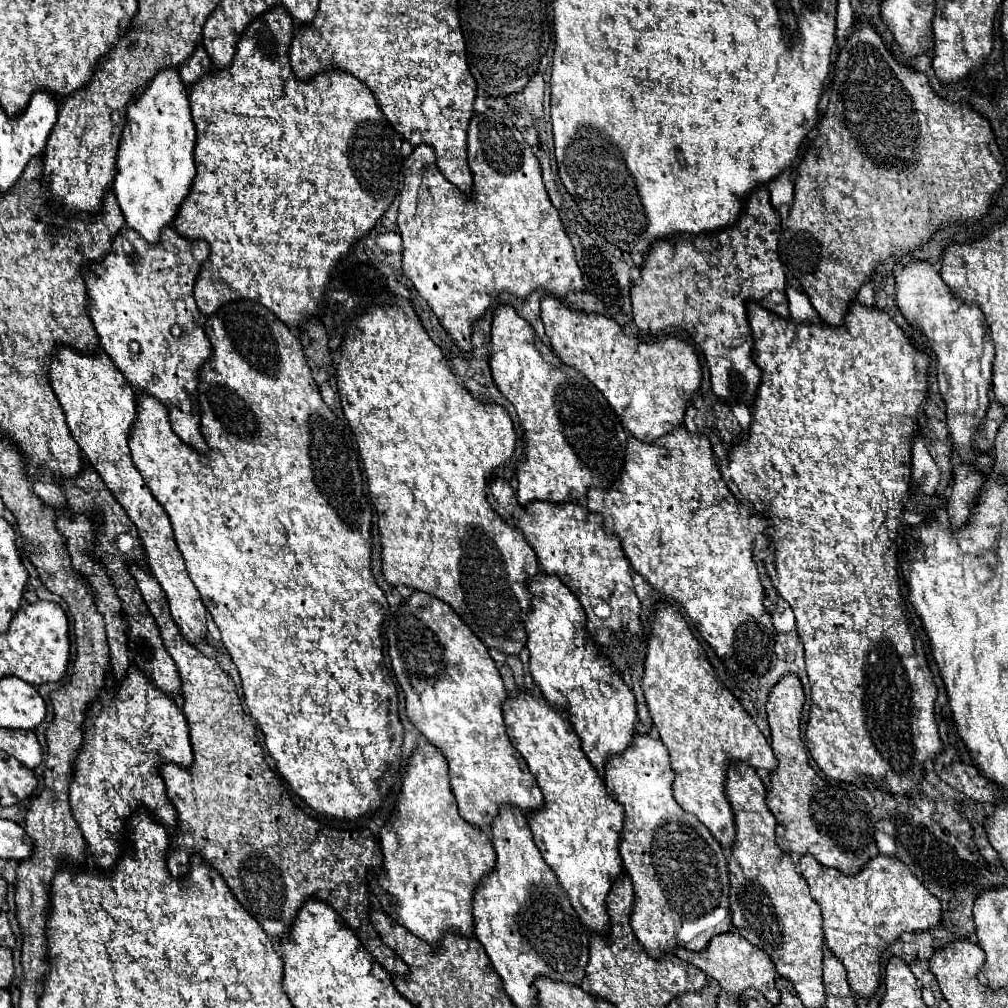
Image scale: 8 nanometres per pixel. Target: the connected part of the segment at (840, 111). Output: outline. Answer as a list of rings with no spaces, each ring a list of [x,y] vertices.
[[[860,17],[854,19],[854,31],[846,39],[846,45],[840,49],[834,67],[836,67],[836,73],[834,73],[832,91],[830,91],[830,105],[828,105],[826,113],[822,115],[822,119],[818,121],[818,127],[816,127],[818,133],[812,139],[808,151],[804,153],[804,157],[798,165],[798,171],[796,171],[798,175],[794,182],[794,205],[792,205],[788,221],[786,221],[786,227],[788,227],[786,235],[782,233],[782,237],[780,237],[778,253],[780,253],[782,265],[786,265],[790,269],[790,273],[800,281],[804,293],[810,297],[820,319],[828,325],[838,327],[838,325],[842,325],[844,315],[848,313],[850,301],[856,299],[860,285],[870,279],[870,275],[876,271],[878,263],[884,263],[886,259],[900,259],[902,255],[914,251],[914,247],[910,243],[926,243],[940,225],[954,223],[954,221],[980,219],[982,215],[986,215],[986,211],[990,209],[990,201],[996,197],[998,189],[1002,187],[1002,183],[1006,179],[1006,171],[1004,171],[1002,155],[996,145],[990,123],[980,113],[976,113],[970,105],[950,103],[944,97],[936,95],[924,73],[900,63],[890,53],[890,49],[886,47],[882,37],[876,33],[876,29],[870,25],[870,21],[860,19]]]

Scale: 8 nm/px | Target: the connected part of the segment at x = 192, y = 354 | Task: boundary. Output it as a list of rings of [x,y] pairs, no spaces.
[[[170,225],[162,231],[160,241],[150,245],[130,227],[122,227],[112,239],[110,253],[84,269],[86,291],[90,299],[90,317],[100,337],[100,347],[110,355],[114,365],[128,377],[128,383],[138,391],[156,397],[170,413],[174,433],[190,447],[206,453],[208,445],[200,433],[198,409],[198,369],[210,359],[210,341],[204,333],[204,315],[194,301],[194,283],[202,261],[208,257],[206,241],[190,241],[178,235]]]

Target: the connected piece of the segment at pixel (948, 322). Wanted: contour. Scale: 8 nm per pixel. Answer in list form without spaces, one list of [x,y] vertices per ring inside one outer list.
[[[912,259],[910,263],[896,263],[894,265],[894,281],[896,281],[896,301],[902,315],[908,319],[912,327],[922,329],[930,347],[938,359],[938,387],[944,395],[946,403],[946,417],[950,435],[954,439],[954,487],[952,495],[948,497],[948,517],[952,529],[960,529],[966,525],[970,517],[970,509],[982,487],[984,477],[974,471],[968,463],[972,461],[978,451],[972,447],[974,431],[982,425],[988,405],[990,405],[990,383],[992,383],[992,361],[994,361],[994,347],[990,327],[984,319],[984,313],[978,305],[968,305],[958,299],[950,287],[942,281],[938,269],[930,261]]]

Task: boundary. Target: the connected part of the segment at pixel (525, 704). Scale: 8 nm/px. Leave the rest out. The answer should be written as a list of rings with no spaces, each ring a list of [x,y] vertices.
[[[518,691],[516,695],[508,695],[502,705],[502,711],[504,711],[504,723],[508,727],[508,737],[512,745],[526,759],[530,773],[534,775],[544,797],[542,809],[528,813],[528,825],[532,829],[534,843],[544,855],[544,861],[560,877],[558,881],[570,895],[576,913],[582,917],[582,925],[586,925],[590,931],[596,933],[608,933],[610,919],[606,917],[606,893],[610,891],[610,885],[616,881],[616,877],[620,877],[624,871],[618,853],[618,837],[622,831],[624,807],[608,795],[602,777],[584,755],[580,747],[580,737],[576,735],[564,711],[552,707],[544,697],[534,697],[522,691]]]

